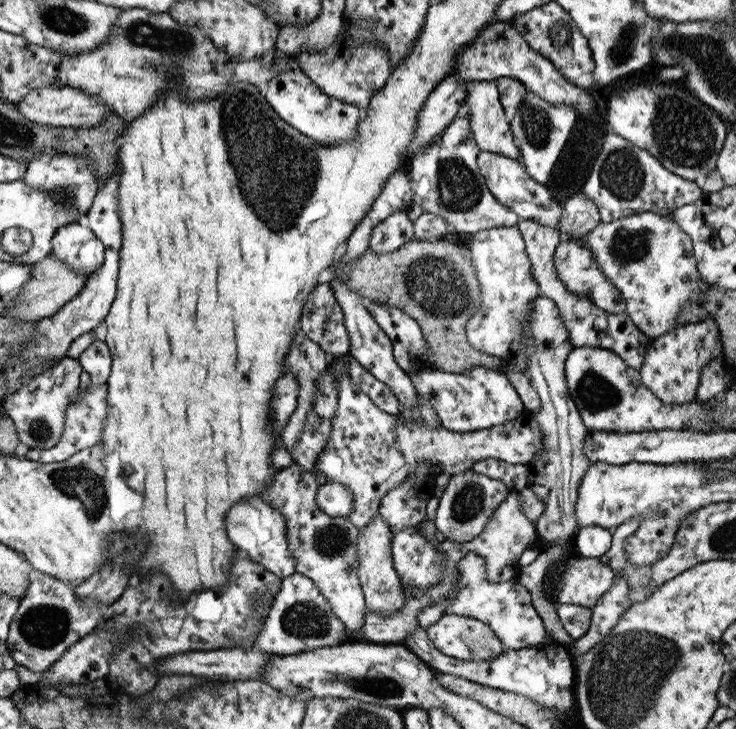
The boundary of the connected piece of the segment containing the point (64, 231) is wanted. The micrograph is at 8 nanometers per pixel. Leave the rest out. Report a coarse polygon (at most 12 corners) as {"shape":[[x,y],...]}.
{"shape":[[80,223],[58,228],[52,254],[85,280],[104,244]]}

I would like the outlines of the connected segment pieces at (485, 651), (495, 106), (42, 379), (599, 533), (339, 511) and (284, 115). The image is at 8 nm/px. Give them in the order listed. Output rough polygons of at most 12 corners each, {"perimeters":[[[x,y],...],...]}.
{"perimeters":[[[445,614],[426,630],[451,658],[492,662],[502,641],[485,623]],[[495,80],[469,85],[461,109],[481,151],[519,158]],[[64,357],[2,405],[22,449],[49,450],[84,378]],[[585,526],[575,533],[574,552],[599,557],[612,544],[612,531]],[[319,485],[316,500],[326,514],[347,517],[353,496],[346,485]],[[300,70],[264,95],[282,121],[320,146],[347,143],[363,116]]]}

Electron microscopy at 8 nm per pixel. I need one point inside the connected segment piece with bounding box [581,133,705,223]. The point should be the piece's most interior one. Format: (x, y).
(631, 181)

